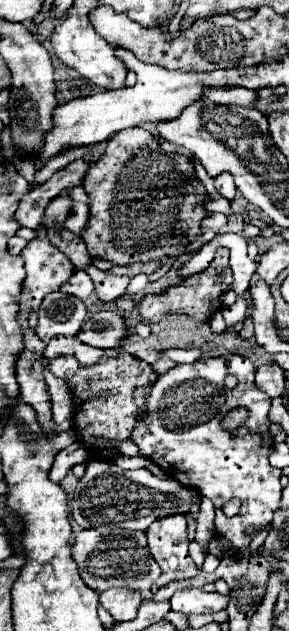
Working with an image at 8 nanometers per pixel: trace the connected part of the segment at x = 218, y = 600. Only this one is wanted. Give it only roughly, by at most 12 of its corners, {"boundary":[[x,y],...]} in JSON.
{"boundary":[[183,589],[171,597],[171,609],[215,613],[229,597],[203,589]]}

